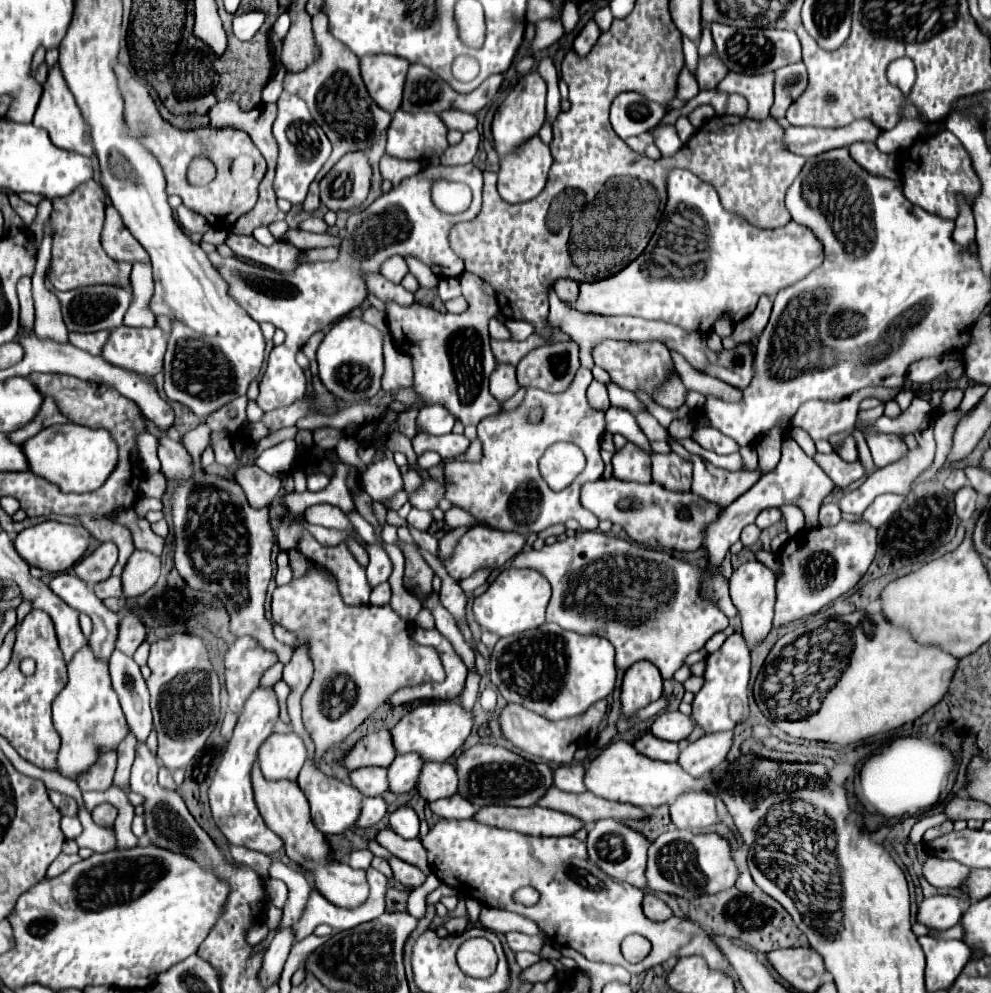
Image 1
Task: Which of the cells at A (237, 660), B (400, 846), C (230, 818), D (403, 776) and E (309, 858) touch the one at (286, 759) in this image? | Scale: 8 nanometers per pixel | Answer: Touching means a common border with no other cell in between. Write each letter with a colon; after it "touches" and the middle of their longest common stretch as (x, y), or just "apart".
A: apart
B: apart
C: touches (262, 744)
D: apart
E: touches (271, 779)

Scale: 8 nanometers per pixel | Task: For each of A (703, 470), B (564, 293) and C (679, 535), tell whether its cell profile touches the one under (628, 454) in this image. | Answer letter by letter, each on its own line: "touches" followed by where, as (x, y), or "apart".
A: apart
B: apart
C: touches (631, 481)

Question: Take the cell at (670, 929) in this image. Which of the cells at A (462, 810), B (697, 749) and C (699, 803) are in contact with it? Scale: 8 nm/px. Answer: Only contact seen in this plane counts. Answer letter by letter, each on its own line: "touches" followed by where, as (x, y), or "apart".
A: touches (457, 818)
B: apart
C: apart

